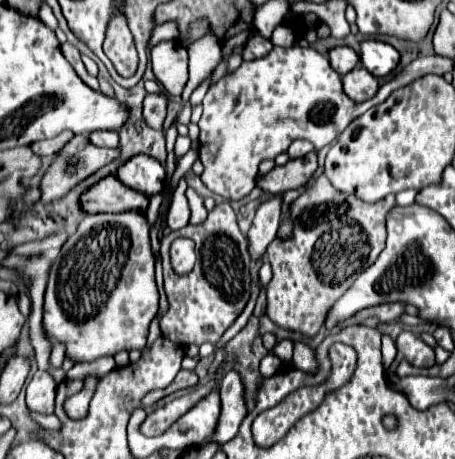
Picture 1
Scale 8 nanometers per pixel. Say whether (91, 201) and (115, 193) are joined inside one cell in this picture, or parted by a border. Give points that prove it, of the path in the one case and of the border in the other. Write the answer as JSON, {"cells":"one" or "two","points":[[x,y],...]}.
{"cells":"one","points":[[102,194]]}

